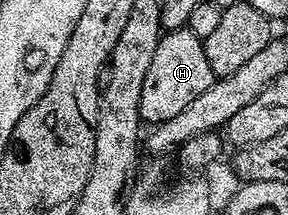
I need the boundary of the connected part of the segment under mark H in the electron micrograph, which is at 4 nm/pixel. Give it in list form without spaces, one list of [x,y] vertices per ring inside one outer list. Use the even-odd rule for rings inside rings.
[[[186,28],[164,33],[141,88],[138,105],[140,119],[150,124],[166,122],[168,118],[177,116],[177,112],[184,110],[197,96],[201,96],[201,92],[208,90],[212,81],[209,60],[203,51],[203,39]]]

